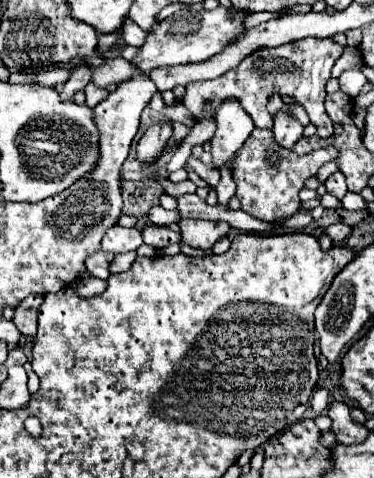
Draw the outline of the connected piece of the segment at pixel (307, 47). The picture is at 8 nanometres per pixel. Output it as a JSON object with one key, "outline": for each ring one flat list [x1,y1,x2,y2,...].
{"outline":[[305,38,277,48,259,48,249,56,245,56,237,68,229,70,221,78,187,84,183,106,195,116,195,120,201,120,205,108,217,112,225,100,235,98,243,106,243,110,253,118,257,128,271,128,273,118,267,111,267,102,271,94,285,94,307,110,311,124,317,128,317,136,329,138,333,136,333,122,329,120,323,106,327,96,325,84,331,78,331,68,341,54,343,48,335,44,331,38,315,38,315,40]]}

